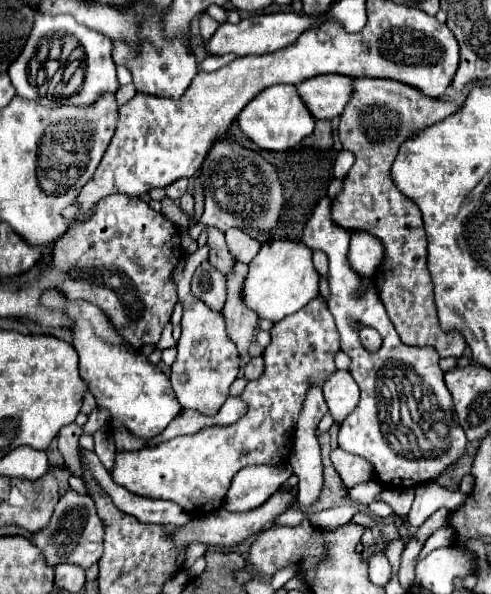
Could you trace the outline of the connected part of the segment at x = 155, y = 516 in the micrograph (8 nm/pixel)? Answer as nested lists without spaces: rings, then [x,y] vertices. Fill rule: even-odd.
[[[86,452],[82,454],[86,458],[86,464],[90,470],[94,470],[94,478],[100,482],[100,486],[106,490],[106,494],[114,500],[114,504],[126,512],[136,516],[140,522],[146,524],[172,524],[172,526],[184,526],[192,516],[182,510],[176,502],[168,502],[168,500],[152,500],[152,498],[142,498],[136,494],[130,494],[126,488],[118,486],[110,472],[104,470],[104,466],[100,466],[100,460],[96,458],[94,452]]]

